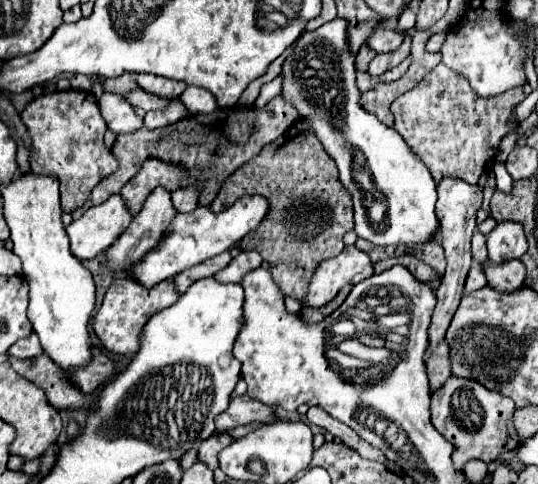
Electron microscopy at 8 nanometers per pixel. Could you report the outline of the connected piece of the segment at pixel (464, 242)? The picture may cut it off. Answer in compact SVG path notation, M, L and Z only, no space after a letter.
M443 178L437 186L437 218L439 218L439 226L441 226L441 240L443 240L443 248L445 248L445 258L447 258L447 270L445 276L441 280L441 286L437 288L437 306L431 318L431 326L429 326L429 352L445 338L445 332L451 324L451 318L459 306L459 300L463 296L463 286L465 286L465 278L467 272L471 268L471 234L477 228L475 224L475 214L481 208L481 186L473 186L467 184L465 180L459 178Z

